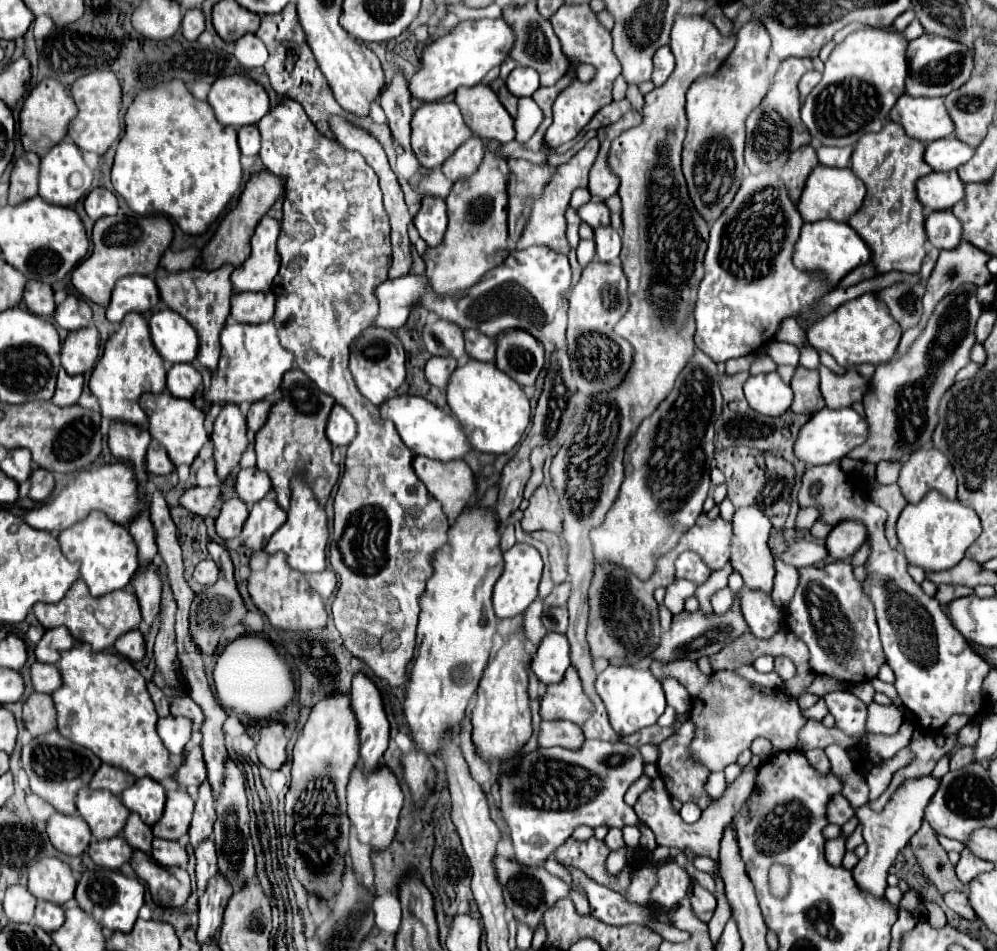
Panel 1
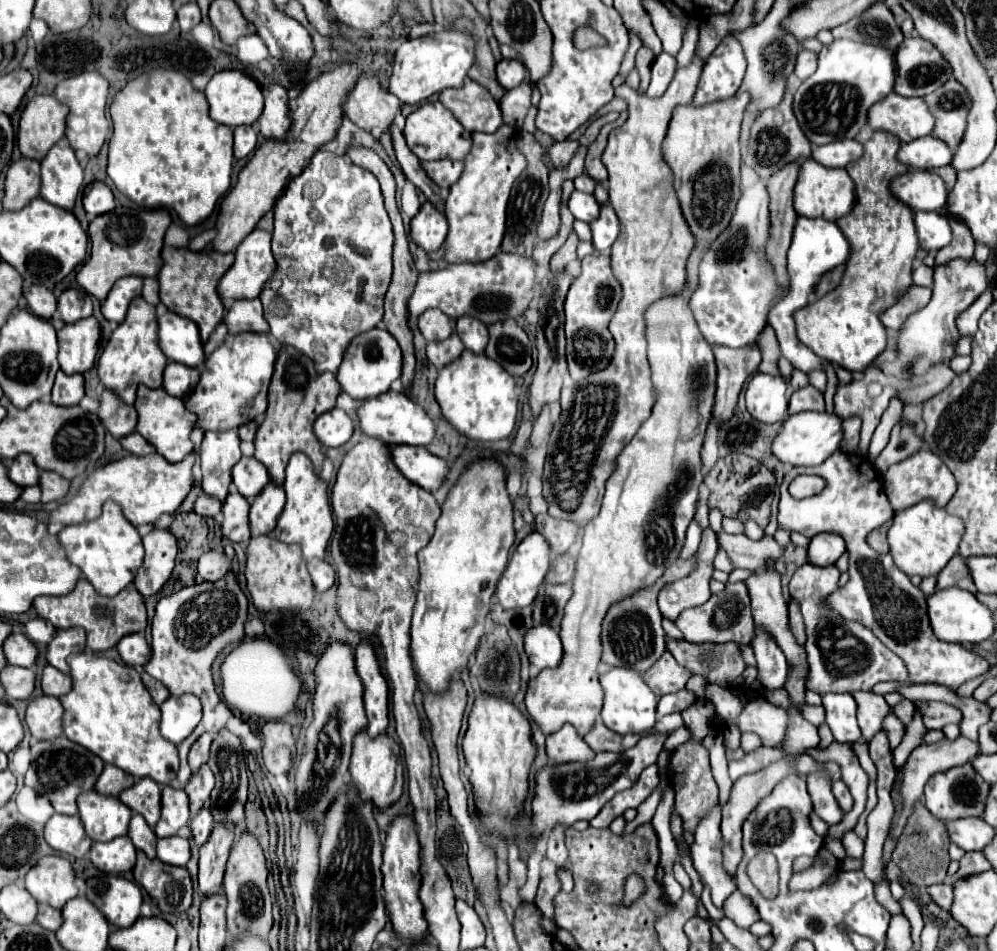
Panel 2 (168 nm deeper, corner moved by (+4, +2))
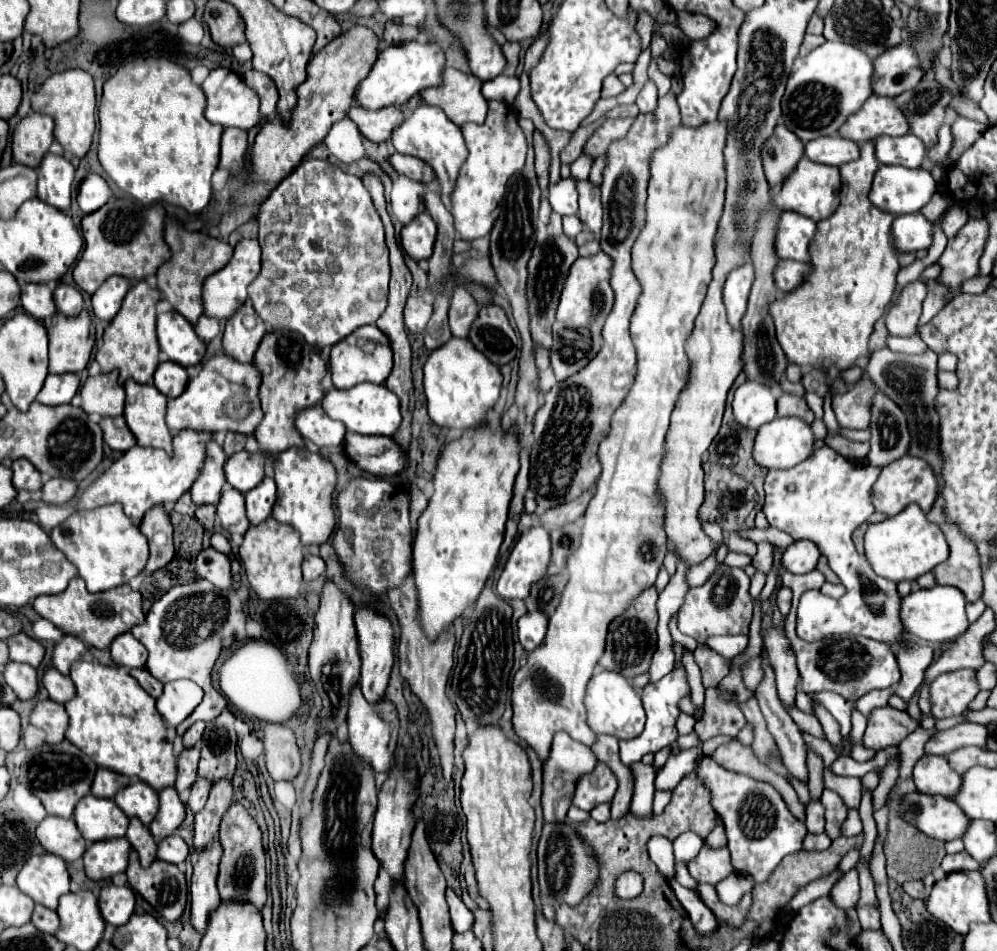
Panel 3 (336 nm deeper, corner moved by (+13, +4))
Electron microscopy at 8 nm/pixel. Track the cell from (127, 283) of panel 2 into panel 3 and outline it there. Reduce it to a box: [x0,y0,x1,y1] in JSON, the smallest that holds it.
[93,276,131,320]

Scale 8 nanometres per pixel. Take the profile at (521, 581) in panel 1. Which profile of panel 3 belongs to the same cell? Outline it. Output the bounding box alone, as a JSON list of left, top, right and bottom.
[497,526,549,600]

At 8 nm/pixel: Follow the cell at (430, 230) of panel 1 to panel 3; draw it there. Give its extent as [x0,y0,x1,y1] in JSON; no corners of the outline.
[401,212,435,260]

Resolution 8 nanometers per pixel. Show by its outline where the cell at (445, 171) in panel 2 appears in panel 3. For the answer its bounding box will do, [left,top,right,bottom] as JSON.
[389,152,435,184]

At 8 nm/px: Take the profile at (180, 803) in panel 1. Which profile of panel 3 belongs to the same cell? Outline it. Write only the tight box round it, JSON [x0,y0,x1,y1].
[149,786,185,840]

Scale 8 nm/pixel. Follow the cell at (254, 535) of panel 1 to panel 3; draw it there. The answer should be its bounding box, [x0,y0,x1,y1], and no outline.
[245,478,277,526]

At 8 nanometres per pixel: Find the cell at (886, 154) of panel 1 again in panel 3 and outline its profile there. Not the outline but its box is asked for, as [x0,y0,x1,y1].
[771,142,899,370]

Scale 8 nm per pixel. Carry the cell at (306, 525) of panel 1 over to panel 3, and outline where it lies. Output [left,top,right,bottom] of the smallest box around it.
[273,448,335,546]

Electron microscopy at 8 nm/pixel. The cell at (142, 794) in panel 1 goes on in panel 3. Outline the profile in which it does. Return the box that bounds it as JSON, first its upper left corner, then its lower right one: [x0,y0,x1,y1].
[115,780,159,826]

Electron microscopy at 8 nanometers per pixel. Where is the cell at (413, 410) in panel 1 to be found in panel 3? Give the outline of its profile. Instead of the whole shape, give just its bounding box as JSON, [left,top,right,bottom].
[323,384,401,436]

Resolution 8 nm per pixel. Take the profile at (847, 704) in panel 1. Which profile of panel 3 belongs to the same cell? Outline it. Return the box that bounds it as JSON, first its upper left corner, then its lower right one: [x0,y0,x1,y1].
[813,692,853,738]

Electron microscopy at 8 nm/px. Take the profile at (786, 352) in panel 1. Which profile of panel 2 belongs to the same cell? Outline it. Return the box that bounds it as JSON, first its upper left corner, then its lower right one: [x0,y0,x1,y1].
[768,216,850,372]

